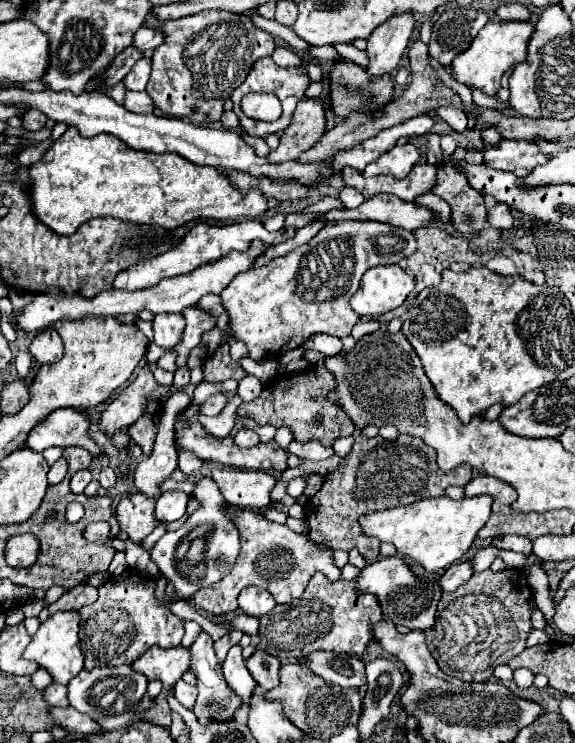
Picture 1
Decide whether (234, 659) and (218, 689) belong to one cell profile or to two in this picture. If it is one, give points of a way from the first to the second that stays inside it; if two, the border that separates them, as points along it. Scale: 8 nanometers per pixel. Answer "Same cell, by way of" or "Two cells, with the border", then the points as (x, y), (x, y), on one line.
Two cells, with the border (220, 666), (223, 670), (223, 675), (226, 679), (226, 682), (228, 683), (228, 686), (234, 691), (234, 694), (236, 696), (240, 697), (243, 706)

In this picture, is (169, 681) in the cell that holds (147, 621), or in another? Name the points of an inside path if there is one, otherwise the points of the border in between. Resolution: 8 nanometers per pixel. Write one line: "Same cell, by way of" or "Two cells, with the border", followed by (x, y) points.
Two cells, with the border (131, 665), (136, 660), (138, 660), (138, 658), (140, 658), (142, 654), (145, 654), (150, 648), (153, 648), (154, 646), (170, 649), (180, 645)

